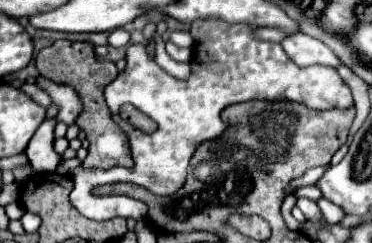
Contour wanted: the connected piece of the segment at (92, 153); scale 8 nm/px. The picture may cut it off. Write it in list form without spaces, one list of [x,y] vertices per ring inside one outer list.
[[[56,41],[50,47],[44,47],[36,55],[36,67],[42,77],[52,79],[60,85],[70,85],[76,89],[76,93],[82,99],[82,113],[76,119],[76,125],[86,131],[86,139],[90,141],[88,157],[84,163],[89,168],[108,169],[120,165],[130,168],[134,165],[132,156],[128,153],[128,137],[122,133],[122,129],[112,121],[108,105],[104,101],[104,87],[116,79],[118,69],[110,61],[98,61],[94,57],[94,45],[90,43],[78,43],[78,41]]]

